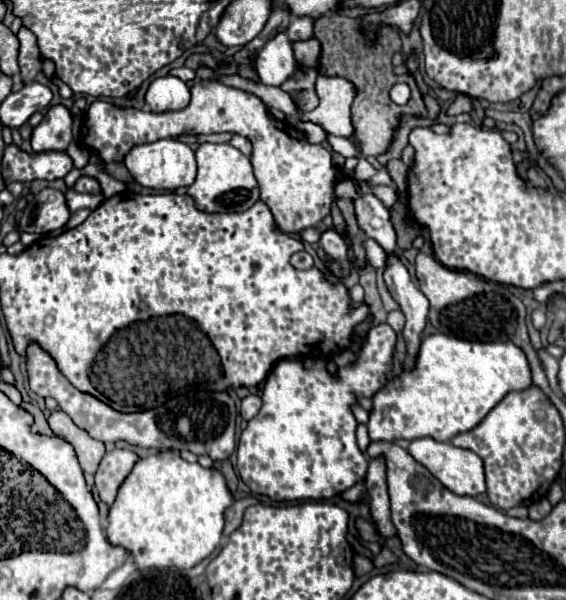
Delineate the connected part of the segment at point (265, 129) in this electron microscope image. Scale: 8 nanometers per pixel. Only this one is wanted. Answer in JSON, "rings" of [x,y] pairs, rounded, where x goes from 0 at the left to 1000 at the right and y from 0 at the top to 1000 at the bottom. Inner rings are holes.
{"rings":[[[345,133],[334,177],[309,187],[277,190],[168,167],[150,187],[147,210],[154,213],[154,223],[143,227],[140,237],[157,253],[171,257],[178,270],[217,270],[235,243],[320,223],[408,220],[440,230],[447,240],[443,273],[461,313],[461,333],[475,340],[489,377],[507,390],[532,387],[567,370],[567,363],[585,353],[585,337],[592,333],[588,310],[595,303],[595,283],[585,273],[585,257],[564,240],[546,240],[518,210],[479,197],[454,160],[383,133]]]}

